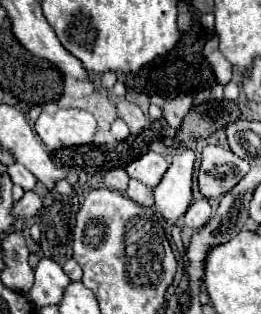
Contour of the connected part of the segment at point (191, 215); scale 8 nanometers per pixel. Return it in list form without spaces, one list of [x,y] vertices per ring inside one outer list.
[[[206,198],[194,200],[194,204],[192,204],[192,206],[188,208],[188,212],[184,214],[184,224],[186,224],[188,228],[198,230],[198,228],[202,228],[202,226],[210,220],[210,216],[212,216],[212,210],[210,210],[208,200],[206,200]]]

